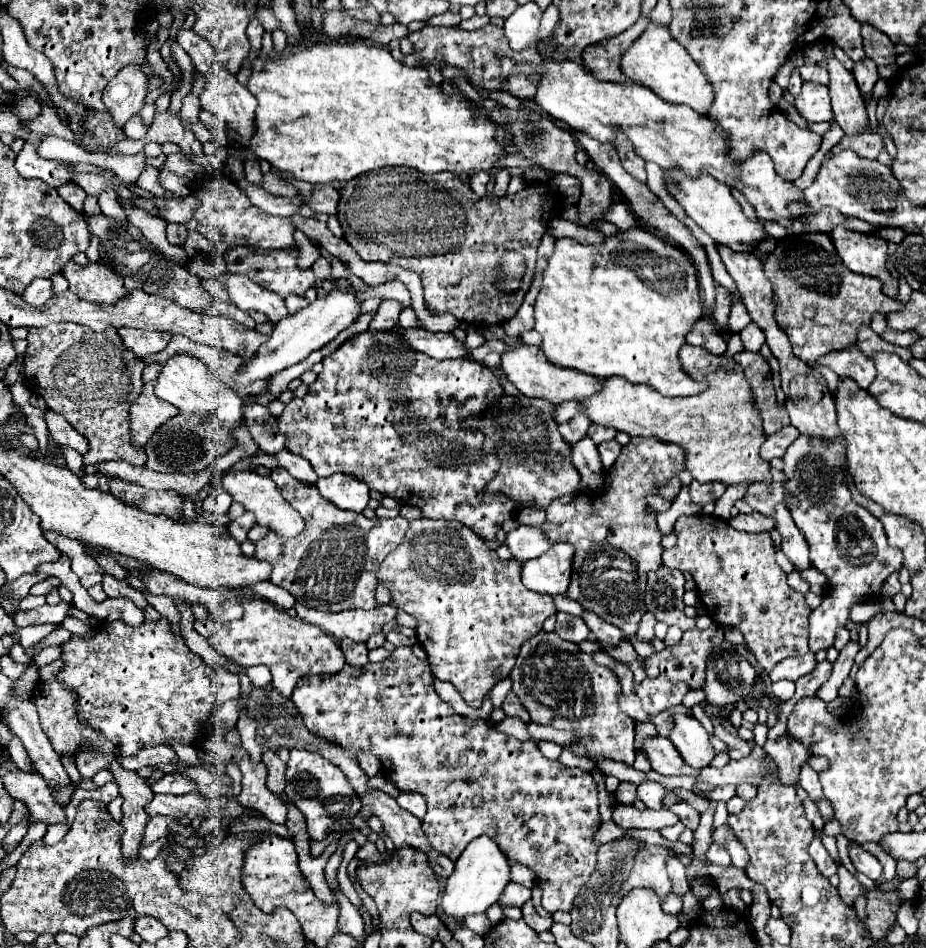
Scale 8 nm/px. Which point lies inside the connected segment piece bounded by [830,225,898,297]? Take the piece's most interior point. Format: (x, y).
(861, 253)

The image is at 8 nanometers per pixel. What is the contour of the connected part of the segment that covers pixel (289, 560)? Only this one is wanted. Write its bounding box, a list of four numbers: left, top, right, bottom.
[256,469,408,611]

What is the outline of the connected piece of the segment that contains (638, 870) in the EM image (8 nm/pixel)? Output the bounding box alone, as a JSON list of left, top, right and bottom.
[622,845,670,897]

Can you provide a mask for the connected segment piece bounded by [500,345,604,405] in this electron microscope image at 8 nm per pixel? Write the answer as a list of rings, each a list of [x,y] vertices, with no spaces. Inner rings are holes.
[[[522,345],[520,349],[508,349],[508,353],[502,355],[502,365],[500,367],[504,369],[506,377],[516,385],[516,389],[522,395],[536,397],[536,399],[546,399],[554,405],[560,405],[564,401],[588,399],[588,397],[596,395],[596,391],[600,391],[600,387],[604,387],[604,379],[594,377],[594,375],[586,375],[586,373],[576,371],[576,369],[556,367],[556,365],[548,363],[548,359],[540,351],[540,347],[530,347],[530,345]]]

